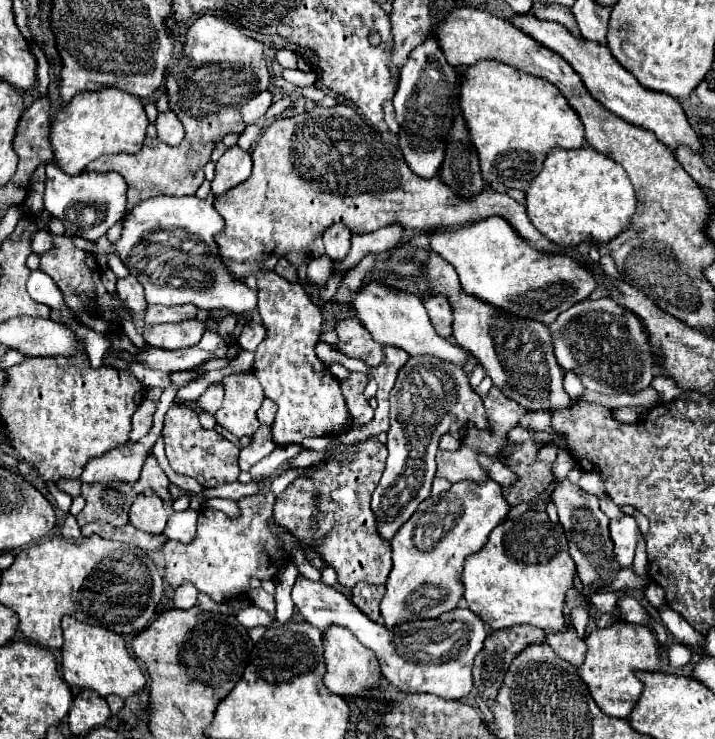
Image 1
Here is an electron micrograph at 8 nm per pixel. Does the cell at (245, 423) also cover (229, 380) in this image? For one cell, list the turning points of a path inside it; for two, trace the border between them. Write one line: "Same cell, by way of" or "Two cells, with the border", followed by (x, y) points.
Same cell, by way of (248, 413)

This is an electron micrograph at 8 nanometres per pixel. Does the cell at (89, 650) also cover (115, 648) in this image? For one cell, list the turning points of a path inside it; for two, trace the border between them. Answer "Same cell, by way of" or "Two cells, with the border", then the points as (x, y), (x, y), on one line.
Same cell, by way of (106, 653)

